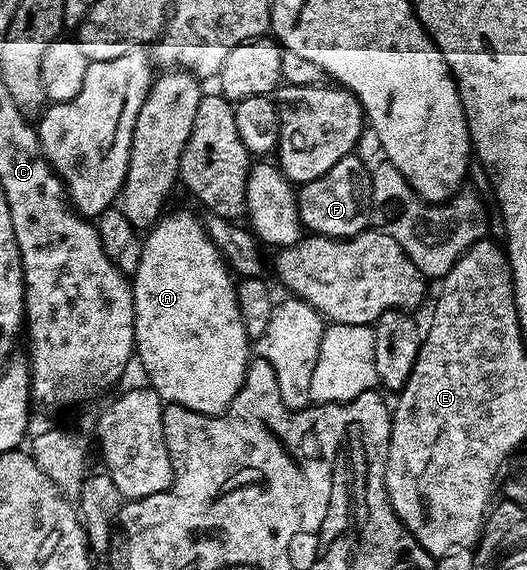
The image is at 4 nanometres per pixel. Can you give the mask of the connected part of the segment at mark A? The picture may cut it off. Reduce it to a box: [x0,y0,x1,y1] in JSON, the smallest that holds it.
[131,211,250,415]

